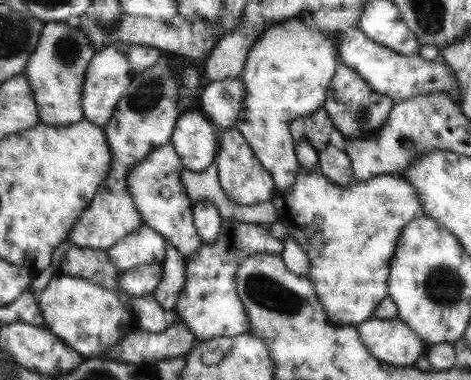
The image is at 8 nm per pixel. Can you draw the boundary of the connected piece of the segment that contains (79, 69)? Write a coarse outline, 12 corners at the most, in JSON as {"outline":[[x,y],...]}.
{"outline":[[78,22],[43,23],[23,73],[42,123],[83,119],[94,53]]}

